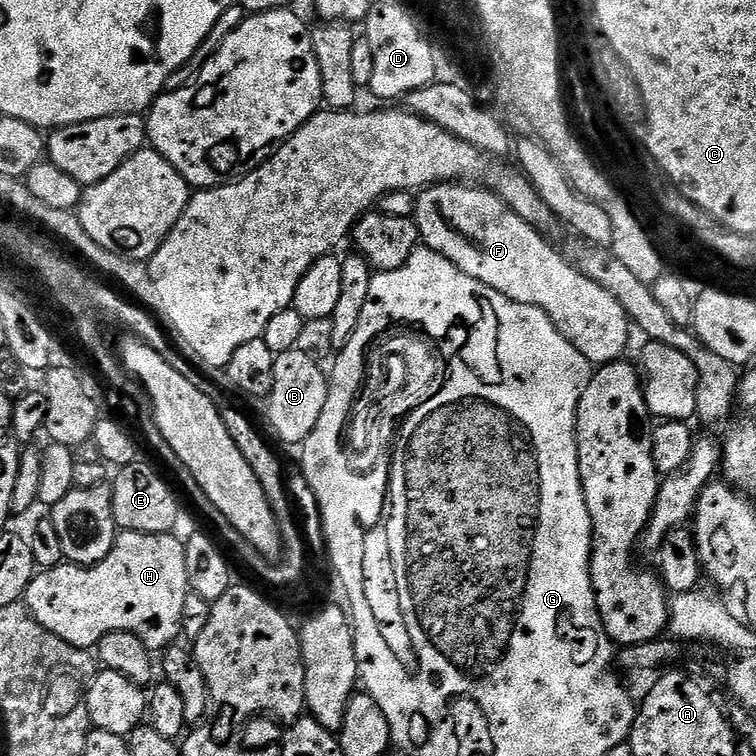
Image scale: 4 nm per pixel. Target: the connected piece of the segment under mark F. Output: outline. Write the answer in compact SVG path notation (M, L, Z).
M441 182L425 187L414 200L414 228L424 239L421 240L423 247L442 254L451 264L458 266L458 270L470 274L470 278L498 290L498 294L506 294L506 298L541 308L554 322L558 334L562 334L562 338L573 344L589 362L607 362L623 353L620 351L628 344L630 321L620 303L602 290L598 282L586 278L568 263L561 253L559 256L540 237L543 235L518 218L518 214L504 205L495 192L472 182Z

